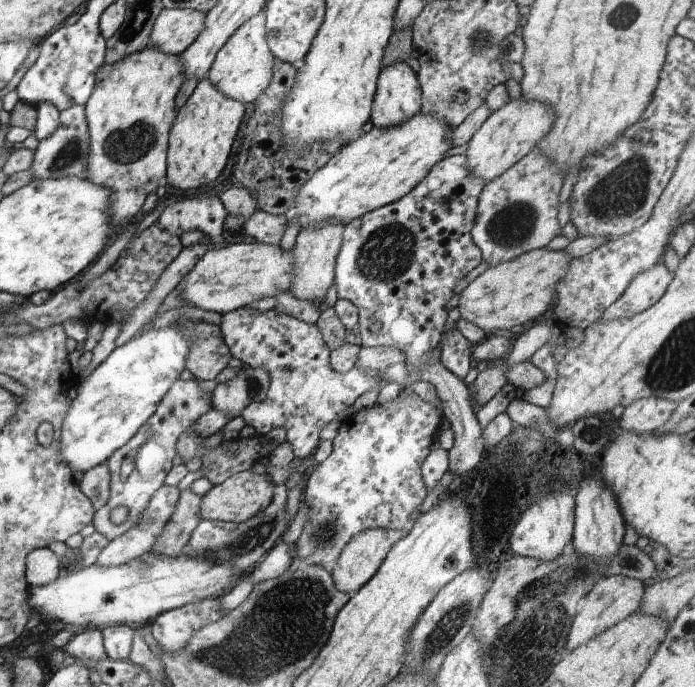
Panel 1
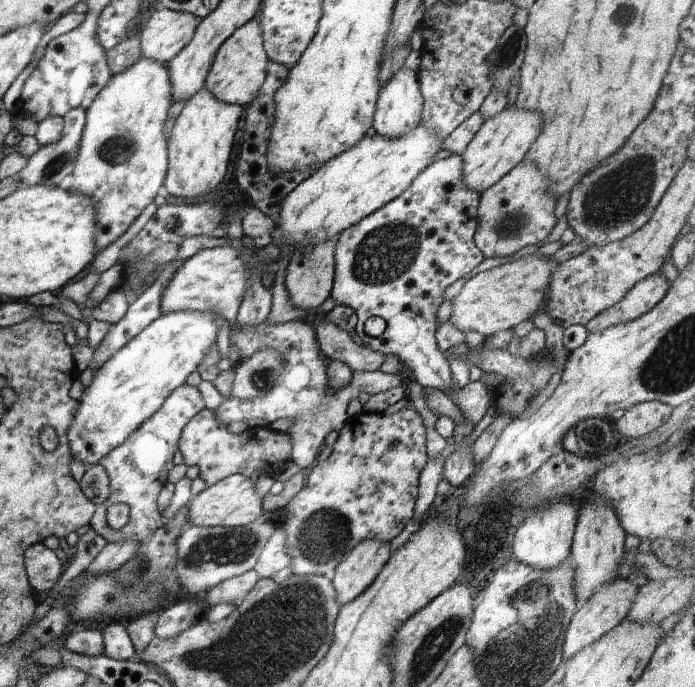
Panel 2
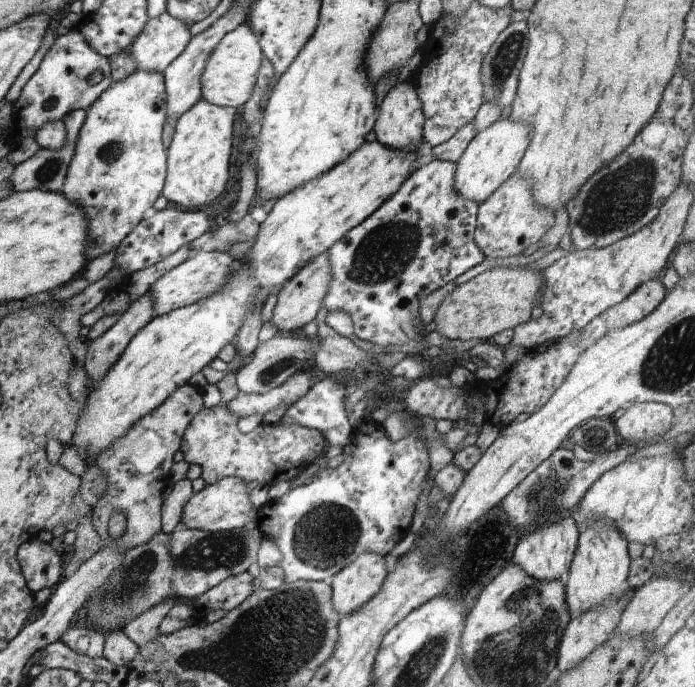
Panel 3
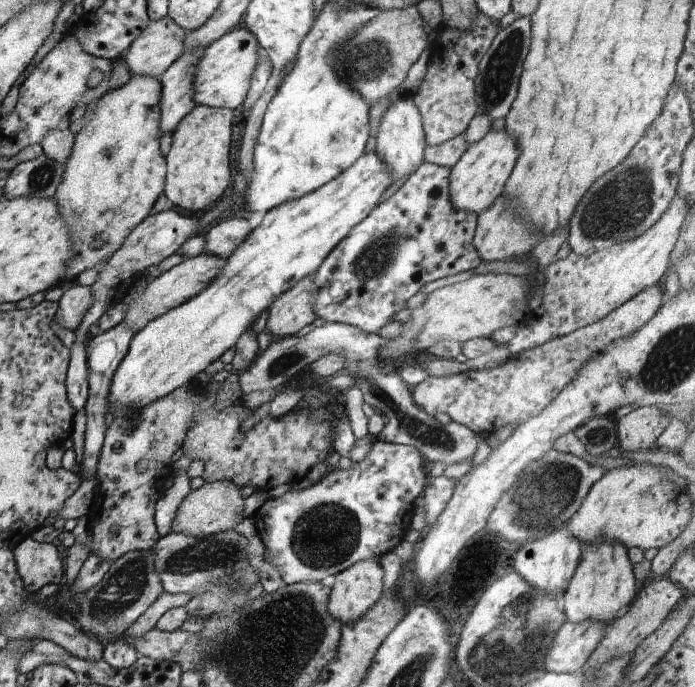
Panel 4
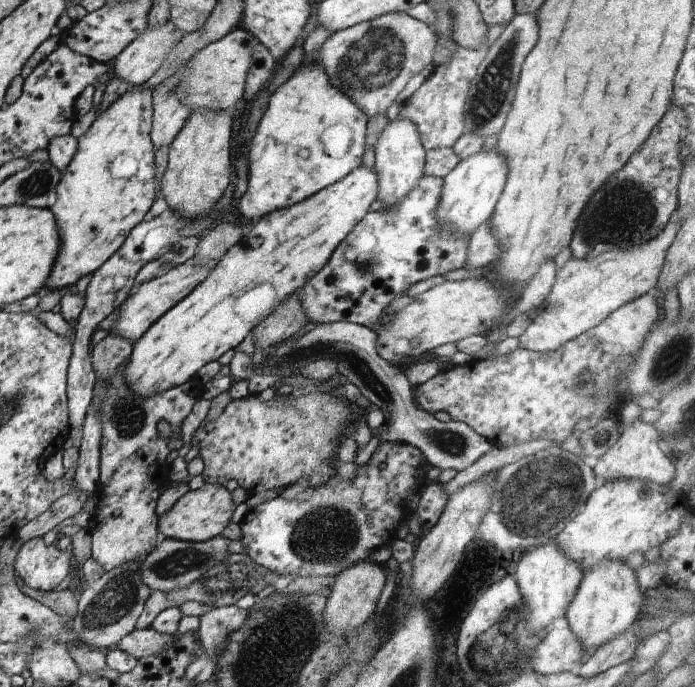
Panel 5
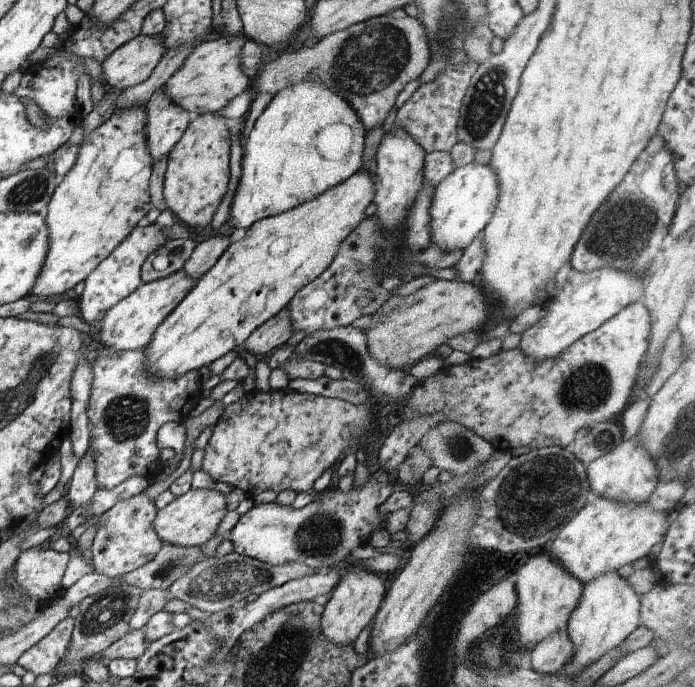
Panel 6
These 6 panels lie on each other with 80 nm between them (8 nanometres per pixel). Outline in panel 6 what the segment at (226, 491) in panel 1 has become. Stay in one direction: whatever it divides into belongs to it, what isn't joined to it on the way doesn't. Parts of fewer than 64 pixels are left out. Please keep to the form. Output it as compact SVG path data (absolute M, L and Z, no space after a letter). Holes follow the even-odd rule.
M190 489L185 494L177 496L166 508L157 511L153 518L153 527L161 541L181 547L202 546L215 536L218 524L226 516L226 489Z

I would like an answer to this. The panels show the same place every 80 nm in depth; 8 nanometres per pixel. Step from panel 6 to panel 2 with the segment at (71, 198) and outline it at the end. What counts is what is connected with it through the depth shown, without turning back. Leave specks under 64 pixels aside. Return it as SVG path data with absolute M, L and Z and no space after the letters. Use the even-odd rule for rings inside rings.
M142 57L120 74L113 74L110 82L100 90L86 110L86 123L74 160L72 184L70 192L78 192L92 198L92 206L96 210L96 238L94 248L100 253L115 242L135 222L142 211L156 196L163 193L163 185L167 176L168 152L164 124L168 118L168 110L172 103L172 84L170 72L164 62L154 62Z

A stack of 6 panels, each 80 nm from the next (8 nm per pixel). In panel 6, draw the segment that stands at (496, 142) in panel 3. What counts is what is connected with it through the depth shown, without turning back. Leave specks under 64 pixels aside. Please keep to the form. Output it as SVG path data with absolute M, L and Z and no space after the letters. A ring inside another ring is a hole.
M472 161L456 167L436 186L430 207L432 242L445 251L466 248L478 234L482 233L499 199L499 182L490 164Z

